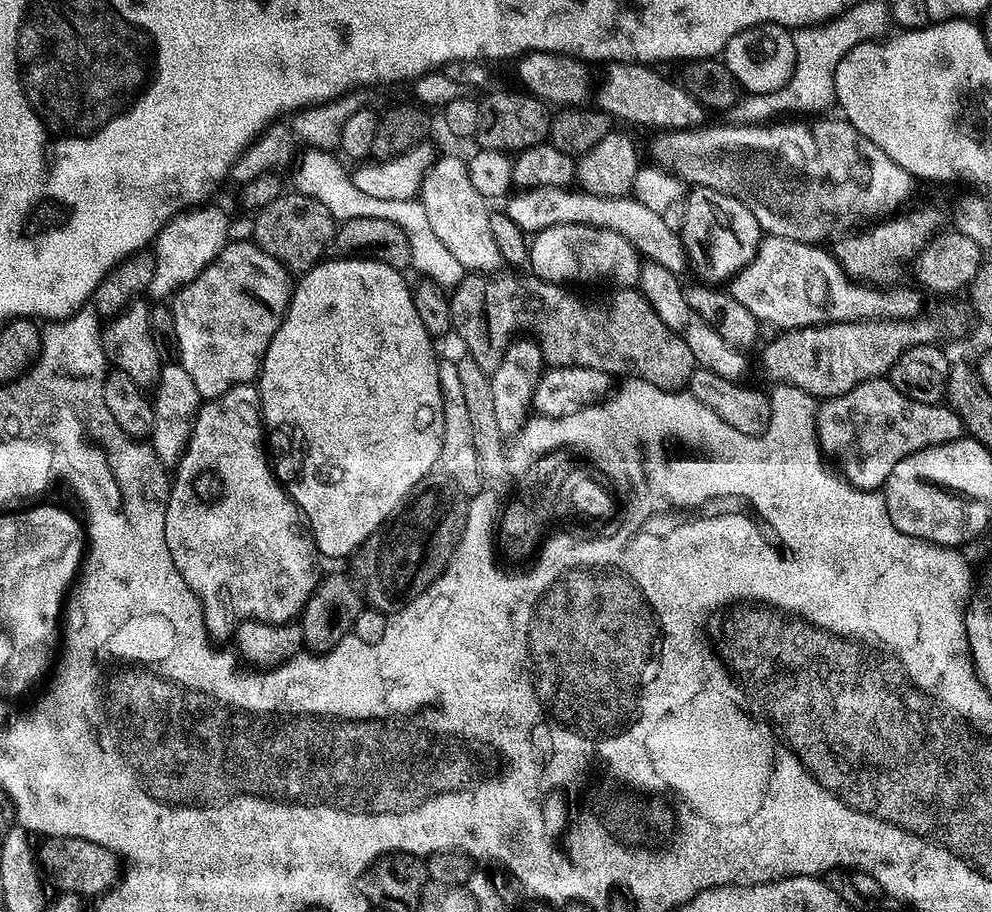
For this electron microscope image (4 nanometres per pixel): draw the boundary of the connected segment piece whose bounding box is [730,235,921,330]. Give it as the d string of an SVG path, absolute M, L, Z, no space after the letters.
M765 235L763 237L763 239L761 239L760 245L758 246L758 250L754 254L754 258L752 259L752 261L750 261L747 264L747 266L744 267L744 269L742 269L741 272L736 273L736 275L732 277L732 279L730 281L731 294L734 298L738 298L738 302L742 302L742 306L746 306L746 310L750 310L750 314L754 314L756 316L757 320L763 322L765 325L773 324L773 326L776 327L776 330L787 330L790 328L811 328L813 326L823 326L826 324L853 324L853 322L855 322L856 320L906 320L909 318L916 318L921 315L920 296L919 296L919 294L921 295L921 293L919 291L917 291L917 289L915 287L912 287L913 289L912 288L888 288L885 290L885 292L883 292L882 289L876 288L876 287L880 287L880 286L873 286L871 283L868 283L868 282L857 282L855 279L853 279L853 277L849 276L848 273L845 272L845 270L841 266L839 260L836 259L835 255L833 255L833 253L831 251L828 251L828 252L824 252L824 251L828 251L828 250L825 250L823 247L820 247L820 246L817 246L814 244L803 244L802 242L794 242L790 238L782 238L781 236Z

